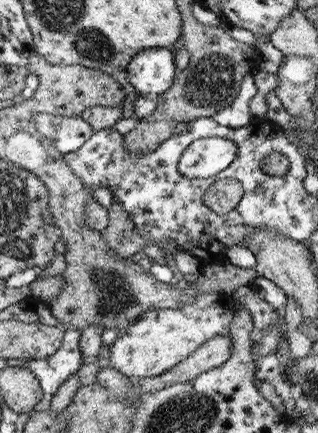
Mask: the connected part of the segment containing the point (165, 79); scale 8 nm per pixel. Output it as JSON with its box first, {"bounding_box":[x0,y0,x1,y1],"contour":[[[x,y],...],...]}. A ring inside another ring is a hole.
{"bounding_box":[127,48,176,97],"contour":[[[168,48],[147,49],[131,61],[127,67],[127,79],[139,94],[155,97],[175,83],[176,67]]]}

